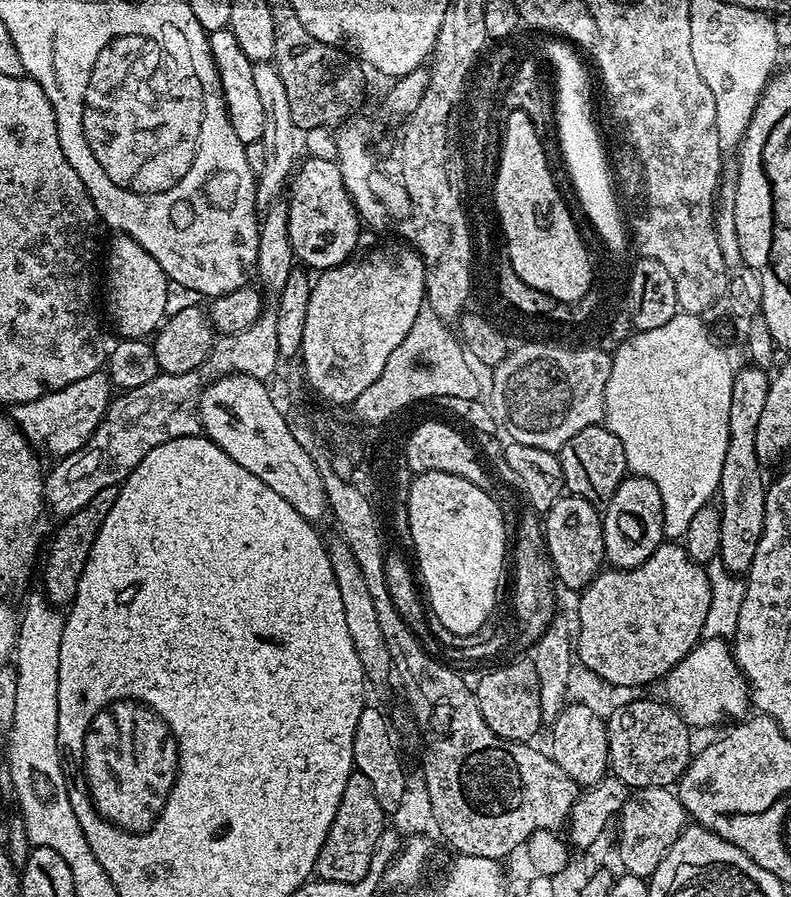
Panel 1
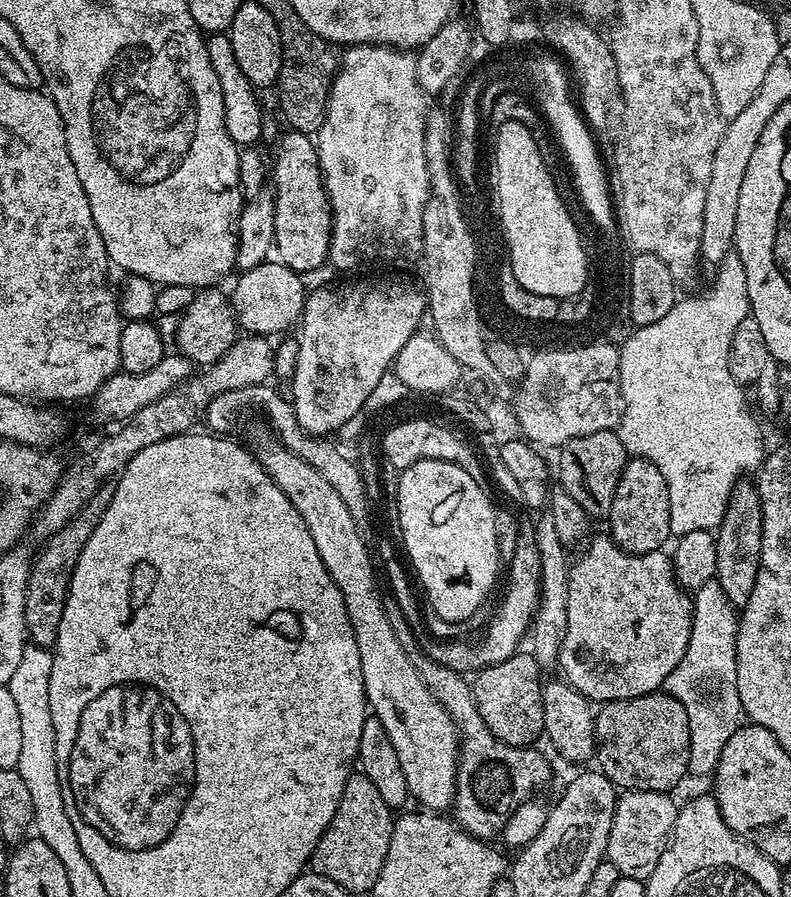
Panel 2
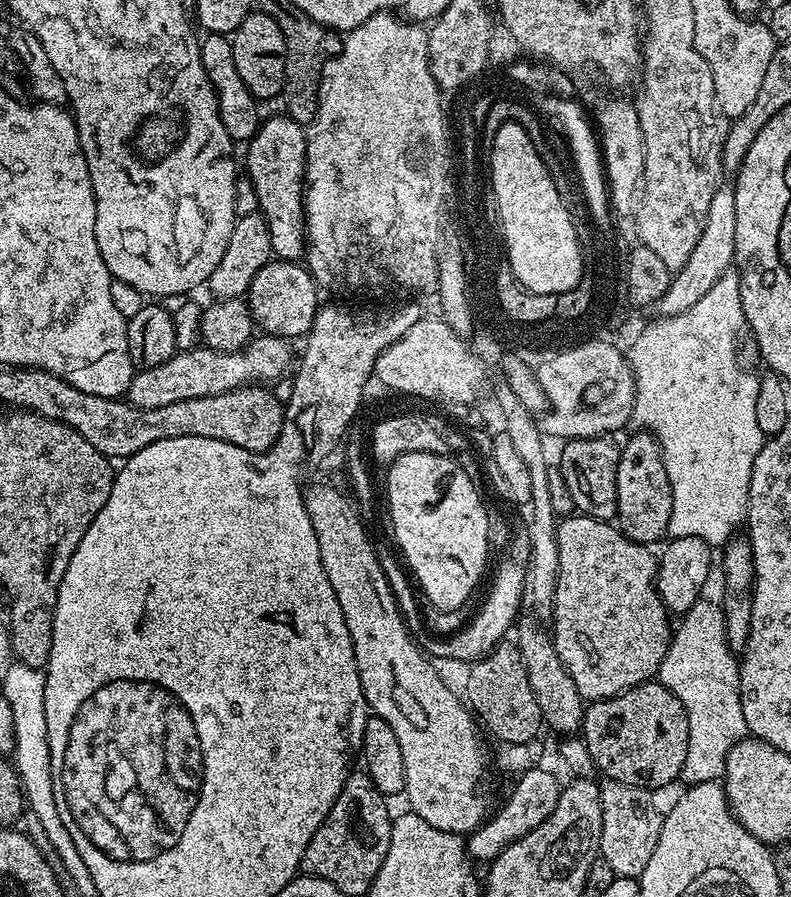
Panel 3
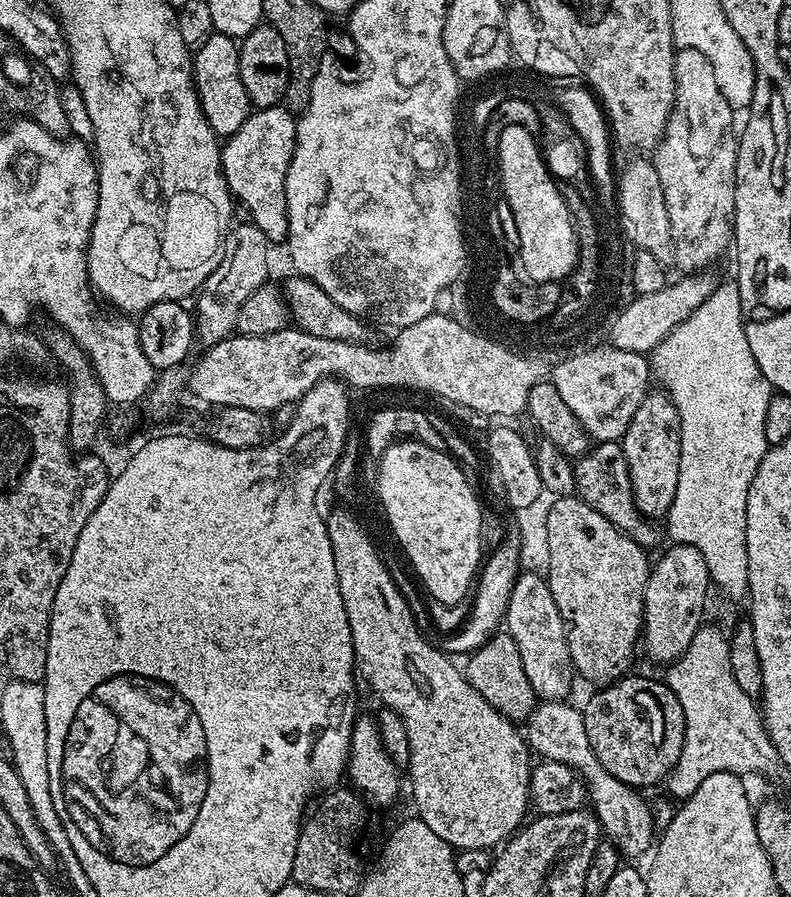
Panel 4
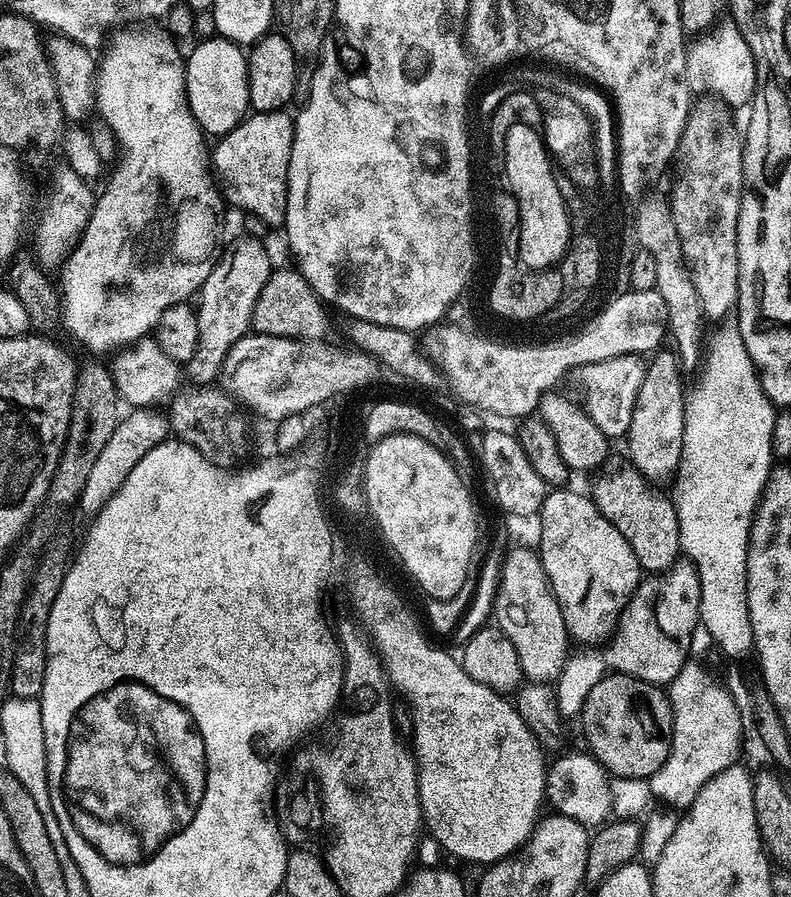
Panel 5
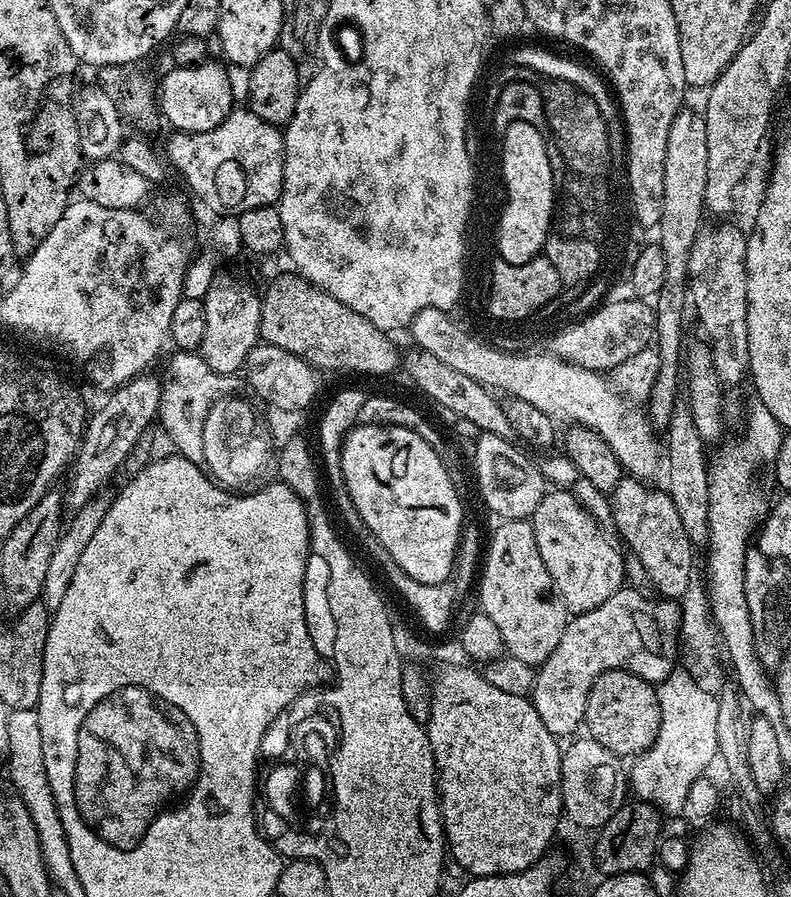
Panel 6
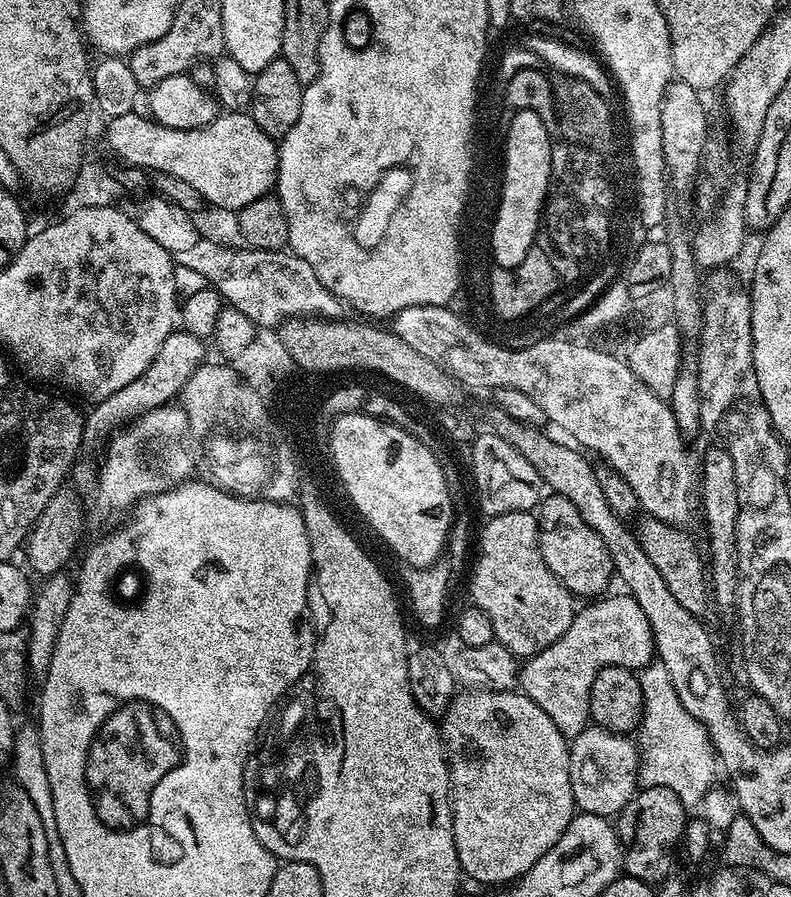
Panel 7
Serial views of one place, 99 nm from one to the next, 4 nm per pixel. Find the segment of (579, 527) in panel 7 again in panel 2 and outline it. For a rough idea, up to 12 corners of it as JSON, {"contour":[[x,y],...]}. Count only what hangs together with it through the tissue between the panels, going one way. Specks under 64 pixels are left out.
{"contour":[[607,534],[566,579],[558,668],[593,702],[663,689],[692,596]]}

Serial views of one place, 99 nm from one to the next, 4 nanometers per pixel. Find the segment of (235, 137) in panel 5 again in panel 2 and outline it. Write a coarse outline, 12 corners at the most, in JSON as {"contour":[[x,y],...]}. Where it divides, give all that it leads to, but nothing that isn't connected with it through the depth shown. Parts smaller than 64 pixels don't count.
{"contour":[[313,137],[270,156],[274,245],[301,274],[325,267],[332,208]]}

